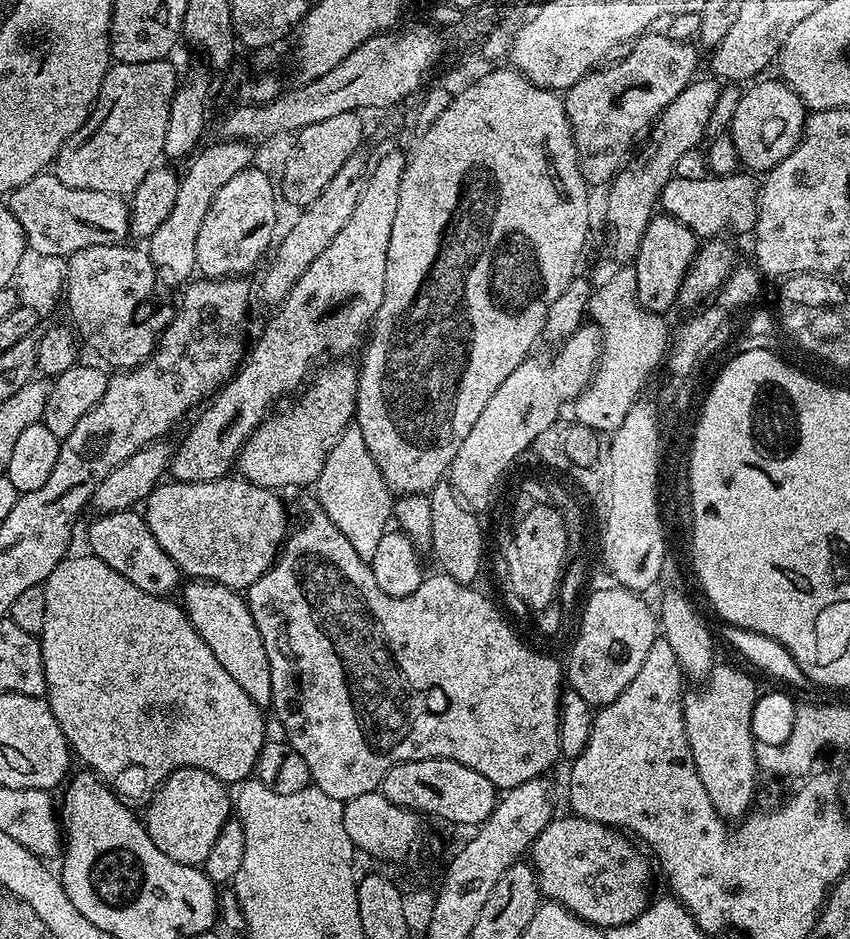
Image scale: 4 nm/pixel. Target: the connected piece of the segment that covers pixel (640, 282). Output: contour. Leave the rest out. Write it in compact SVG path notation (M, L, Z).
M663 214L653 215L646 226L646 234L642 234L640 249L634 261L637 298L641 306L659 314L668 314L672 307L677 307L680 287L697 251L698 237L681 220Z

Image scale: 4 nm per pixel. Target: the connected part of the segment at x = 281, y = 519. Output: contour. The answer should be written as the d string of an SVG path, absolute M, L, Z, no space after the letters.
M236 474L210 482L161 482L143 501L142 515L150 526L150 534L158 538L158 546L174 558L185 577L218 582L227 588L246 590L276 563L281 547L290 531L288 512L271 488L252 484Z

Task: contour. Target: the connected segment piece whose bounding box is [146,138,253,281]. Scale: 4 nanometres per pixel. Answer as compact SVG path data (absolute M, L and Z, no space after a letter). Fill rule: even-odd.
M224 138L221 141L221 144L212 144L209 148L201 147L187 161L188 169L185 170L184 176L182 172L176 186L178 198L174 198L174 210L170 210L170 218L166 218L166 222L162 222L162 226L158 226L158 230L154 230L154 234L146 241L148 256L161 273L169 272L170 275L187 281L197 271L198 230L202 230L206 210L210 210L214 194L218 194L220 187L230 178L234 178L234 174L246 170L253 163L253 145L249 141L231 138Z

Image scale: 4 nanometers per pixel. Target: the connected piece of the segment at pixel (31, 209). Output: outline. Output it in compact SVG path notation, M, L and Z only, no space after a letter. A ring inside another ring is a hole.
M41 174L30 178L22 186L18 186L7 199L7 205L24 231L27 247L41 254L73 256L78 250L86 250L86 246L106 246L107 244L122 244L129 239L128 217L130 204L123 196L102 194L102 190L74 190L62 182L54 174Z

